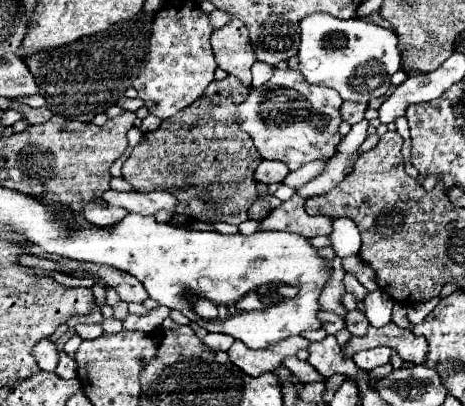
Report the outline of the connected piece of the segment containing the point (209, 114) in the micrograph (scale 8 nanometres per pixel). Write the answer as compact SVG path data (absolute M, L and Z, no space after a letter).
M233 76L215 80L193 106L163 120L155 132L143 134L141 142L133 148L123 164L123 178L133 190L171 190L179 202L173 214L157 212L155 218L159 222L189 216L201 222L241 224L249 218L249 208L259 198L253 174L263 160L249 134L237 126L237 104L249 96L249 90Z

